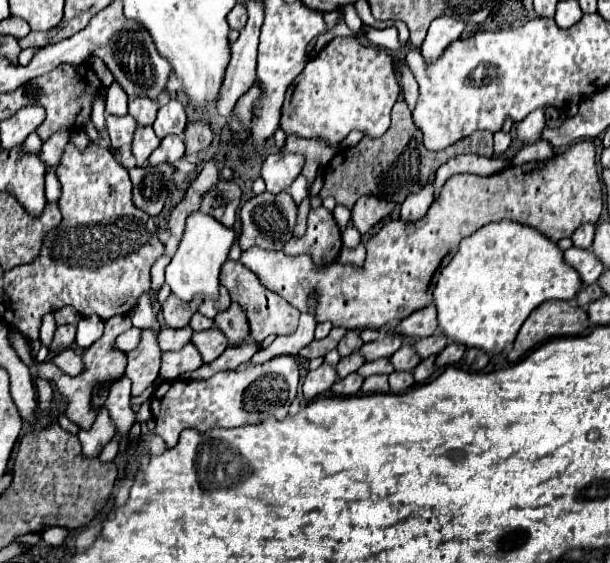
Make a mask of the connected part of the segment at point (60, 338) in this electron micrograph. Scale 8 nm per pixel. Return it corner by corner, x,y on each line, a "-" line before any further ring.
62,325
62,327
58,327
50,351
56,349
56,347
58,347
58,349
70,347
70,345
74,343
74,337
76,337
76,327
74,327
74,325

